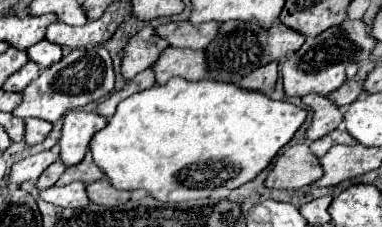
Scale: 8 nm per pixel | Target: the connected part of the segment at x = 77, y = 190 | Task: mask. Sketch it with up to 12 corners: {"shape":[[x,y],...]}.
{"shape":[[83,182],[51,186],[39,196],[61,208],[89,204]]}

